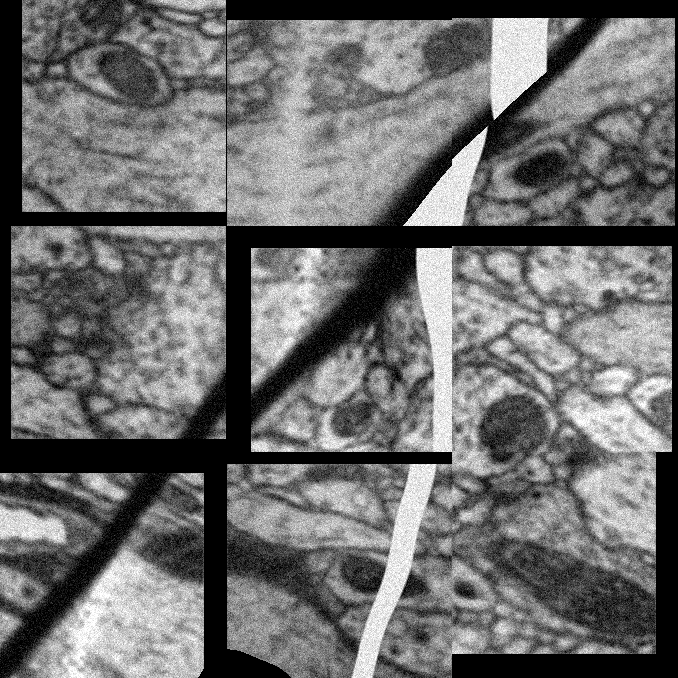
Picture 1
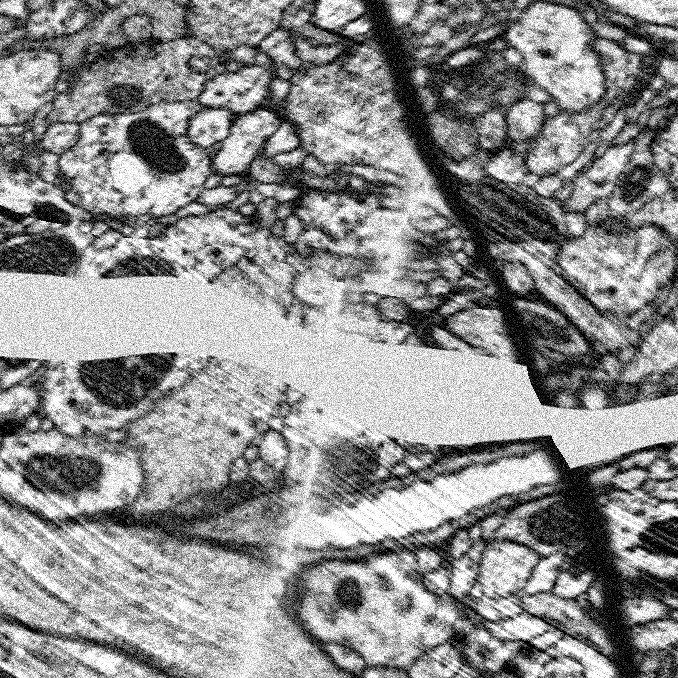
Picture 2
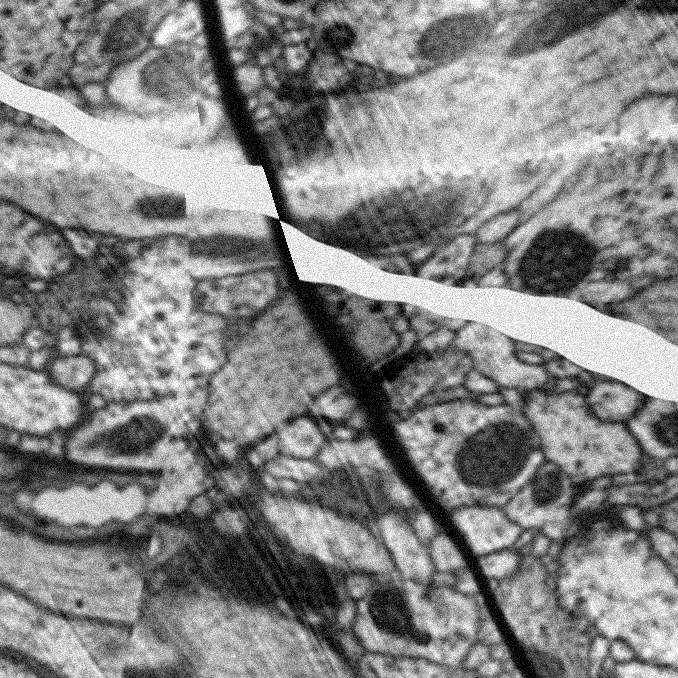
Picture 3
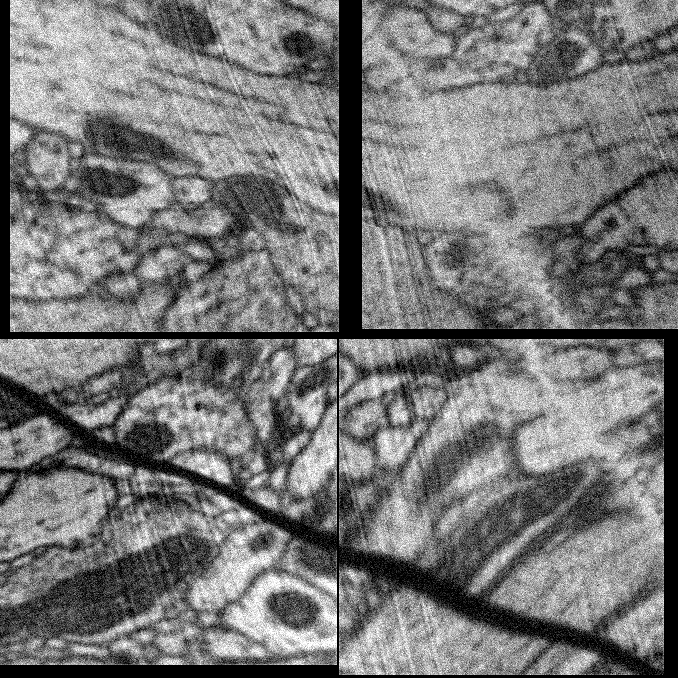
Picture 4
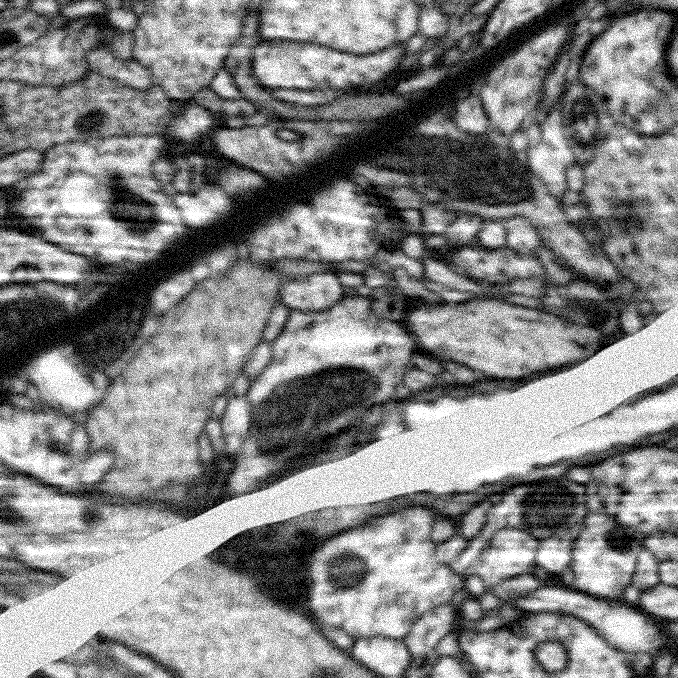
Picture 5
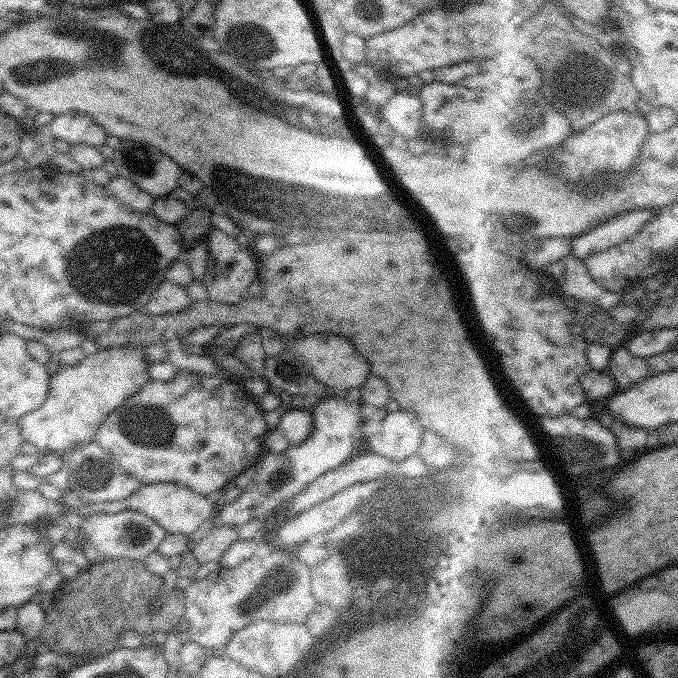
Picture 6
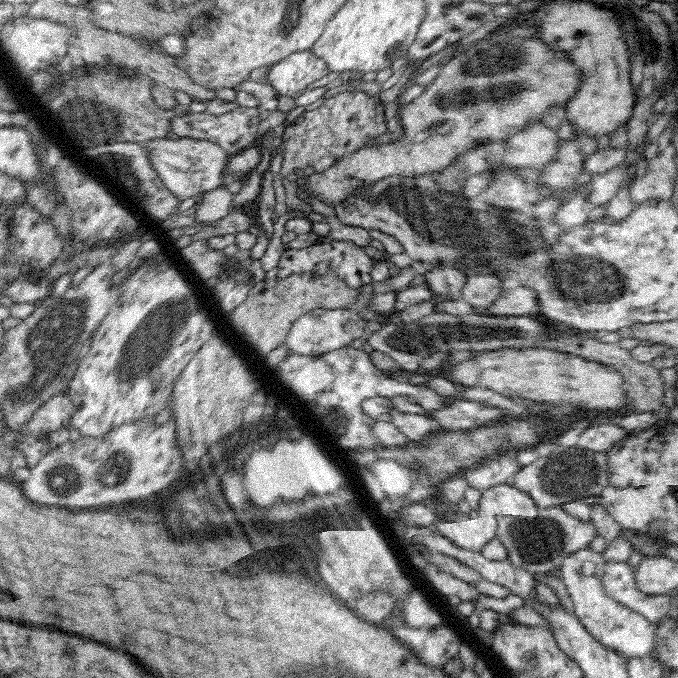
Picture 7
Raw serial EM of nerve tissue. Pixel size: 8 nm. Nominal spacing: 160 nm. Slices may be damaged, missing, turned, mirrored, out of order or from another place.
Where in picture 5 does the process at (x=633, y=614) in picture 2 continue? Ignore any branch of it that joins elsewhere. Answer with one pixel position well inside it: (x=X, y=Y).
(x=671, y=573)

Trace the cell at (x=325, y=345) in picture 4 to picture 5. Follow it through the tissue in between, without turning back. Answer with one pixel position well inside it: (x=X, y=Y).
(x=314, y=293)

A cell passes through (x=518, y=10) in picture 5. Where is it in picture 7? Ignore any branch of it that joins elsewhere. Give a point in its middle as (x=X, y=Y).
(x=587, y=34)

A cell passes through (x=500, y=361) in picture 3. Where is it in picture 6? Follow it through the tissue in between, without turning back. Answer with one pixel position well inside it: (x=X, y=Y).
(x=168, y=298)

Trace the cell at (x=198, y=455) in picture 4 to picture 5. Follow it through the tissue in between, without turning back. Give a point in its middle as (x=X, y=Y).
(x=509, y=553)

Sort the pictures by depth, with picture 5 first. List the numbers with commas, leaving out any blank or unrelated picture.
5, 2, 7, 6, 3, 1, 4

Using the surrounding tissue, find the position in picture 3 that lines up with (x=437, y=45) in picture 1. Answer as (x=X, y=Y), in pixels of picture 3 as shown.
(x=449, y=27)

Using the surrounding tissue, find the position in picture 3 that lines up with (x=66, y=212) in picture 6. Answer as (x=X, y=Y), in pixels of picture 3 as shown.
(x=613, y=197)

